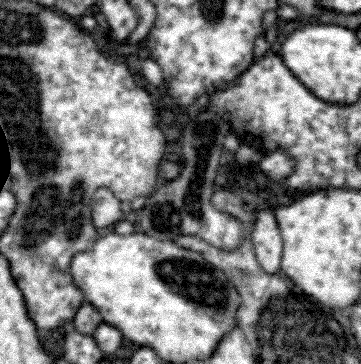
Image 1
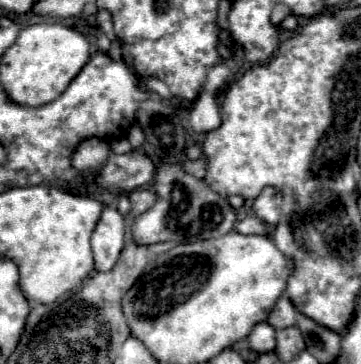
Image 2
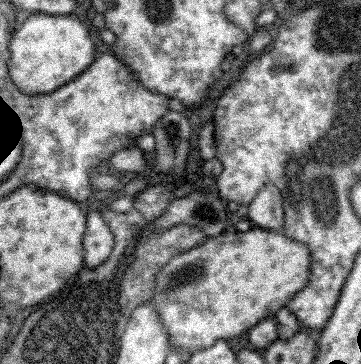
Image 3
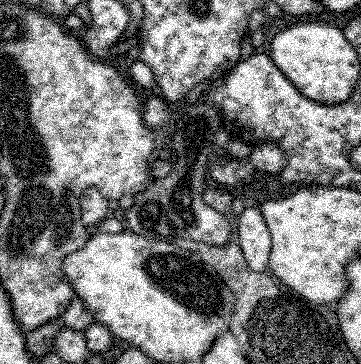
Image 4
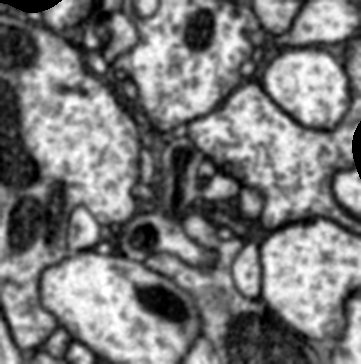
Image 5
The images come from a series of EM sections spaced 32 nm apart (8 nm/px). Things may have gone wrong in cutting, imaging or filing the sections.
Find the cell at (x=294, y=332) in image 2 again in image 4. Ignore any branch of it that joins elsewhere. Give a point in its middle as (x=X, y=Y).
(x=69, y=345)

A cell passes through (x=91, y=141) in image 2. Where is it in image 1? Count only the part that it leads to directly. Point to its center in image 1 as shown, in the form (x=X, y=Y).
(x=277, y=165)

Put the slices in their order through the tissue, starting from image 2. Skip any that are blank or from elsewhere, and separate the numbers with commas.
2, 4, 1, 5, 3

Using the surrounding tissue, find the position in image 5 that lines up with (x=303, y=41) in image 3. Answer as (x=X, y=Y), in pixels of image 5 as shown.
(x=53, y=61)

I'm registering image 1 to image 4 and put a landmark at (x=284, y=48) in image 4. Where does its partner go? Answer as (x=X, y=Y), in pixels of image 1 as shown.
(x=296, y=51)

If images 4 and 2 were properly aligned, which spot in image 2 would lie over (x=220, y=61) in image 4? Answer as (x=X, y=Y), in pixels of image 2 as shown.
(x=140, y=61)

